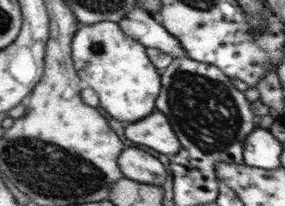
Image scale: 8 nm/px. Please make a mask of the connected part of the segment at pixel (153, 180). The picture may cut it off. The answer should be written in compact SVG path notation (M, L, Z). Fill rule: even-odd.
M126 148L120 158L118 158L120 170L124 172L126 178L142 182L142 184L164 184L168 176L168 170L164 168L164 164L150 156L144 150L138 148Z

